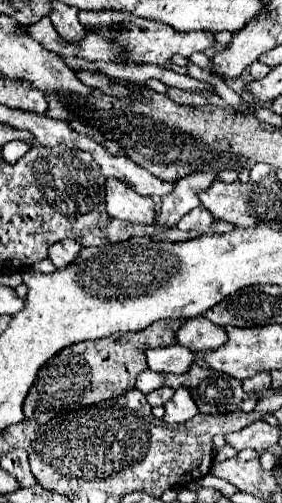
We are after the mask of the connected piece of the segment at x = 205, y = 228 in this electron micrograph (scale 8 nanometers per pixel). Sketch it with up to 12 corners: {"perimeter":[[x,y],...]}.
{"perimeter":[[205,207],[181,217],[181,231],[229,233],[233,225],[213,217]]}

